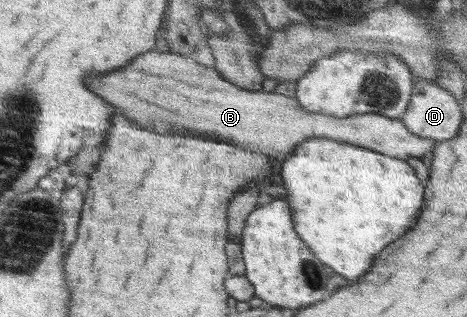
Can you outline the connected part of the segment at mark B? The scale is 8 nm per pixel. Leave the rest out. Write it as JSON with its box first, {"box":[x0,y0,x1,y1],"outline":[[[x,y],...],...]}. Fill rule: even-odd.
{"box":[86,53,436,162],"outline":[[[145,53],[131,62],[131,66],[100,77],[89,77],[86,84],[117,108],[129,110],[129,118],[149,130],[191,130],[209,138],[235,142],[251,152],[281,156],[280,162],[297,148],[295,144],[310,138],[341,140],[405,161],[411,156],[421,159],[433,152],[436,144],[433,139],[412,133],[400,119],[375,113],[337,118],[305,110],[297,99],[283,94],[247,91],[227,80],[217,68],[208,68],[197,62],[194,55]]]}

